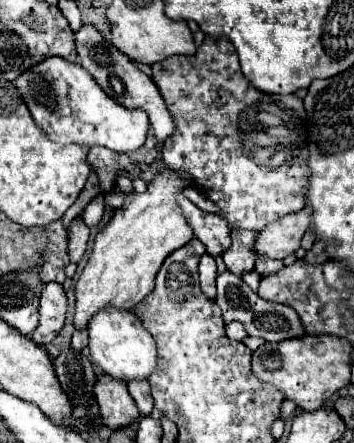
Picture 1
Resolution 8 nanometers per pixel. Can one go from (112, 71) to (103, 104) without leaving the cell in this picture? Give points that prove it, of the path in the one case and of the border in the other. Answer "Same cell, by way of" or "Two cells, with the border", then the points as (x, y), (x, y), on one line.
Two cells, with the border (79, 63), (96, 80), (98, 86), (110, 98), (116, 100), (118, 104), (129, 109), (145, 110), (145, 113), (148, 113), (149, 116), (150, 130)

